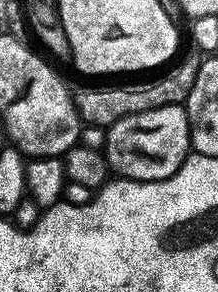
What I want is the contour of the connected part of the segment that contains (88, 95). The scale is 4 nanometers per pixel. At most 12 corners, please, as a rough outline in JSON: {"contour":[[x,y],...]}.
{"contour":[[198,53],[180,57],[152,82],[83,86],[80,119],[106,128],[153,108],[186,103]]}

